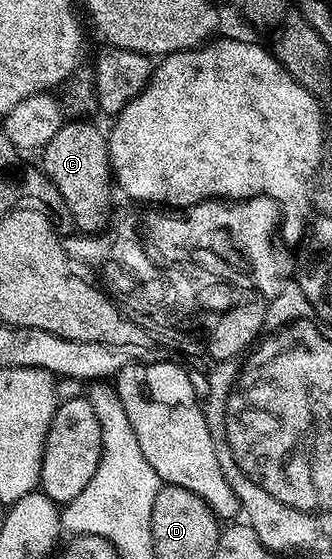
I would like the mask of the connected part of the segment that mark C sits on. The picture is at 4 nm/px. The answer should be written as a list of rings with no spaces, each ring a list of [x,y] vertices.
[[[66,122],[41,151],[41,168],[65,199],[80,234],[102,234],[108,228],[113,197],[113,174],[106,134],[91,123]]]

